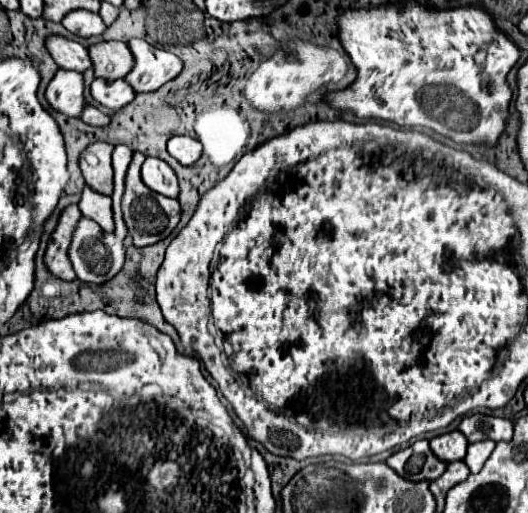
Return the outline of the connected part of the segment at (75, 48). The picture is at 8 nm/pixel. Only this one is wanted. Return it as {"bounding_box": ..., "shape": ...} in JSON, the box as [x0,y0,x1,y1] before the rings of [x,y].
{"bounding_box":[45,36,91,72],"shape":[[[49,36],[45,38],[45,48],[49,50],[51,58],[55,58],[59,68],[75,72],[85,72],[87,68],[91,68],[87,48],[79,42],[73,42],[63,36]]]}

